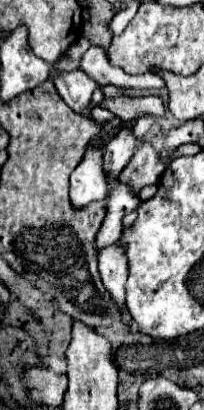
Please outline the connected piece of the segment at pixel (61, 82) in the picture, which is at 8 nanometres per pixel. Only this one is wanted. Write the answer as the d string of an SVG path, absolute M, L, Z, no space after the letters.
M72 71L72 73L62 73L54 79L54 85L58 89L58 93L62 93L62 99L66 101L66 105L72 111L84 113L86 117L90 117L90 97L96 91L98 83L84 71Z

